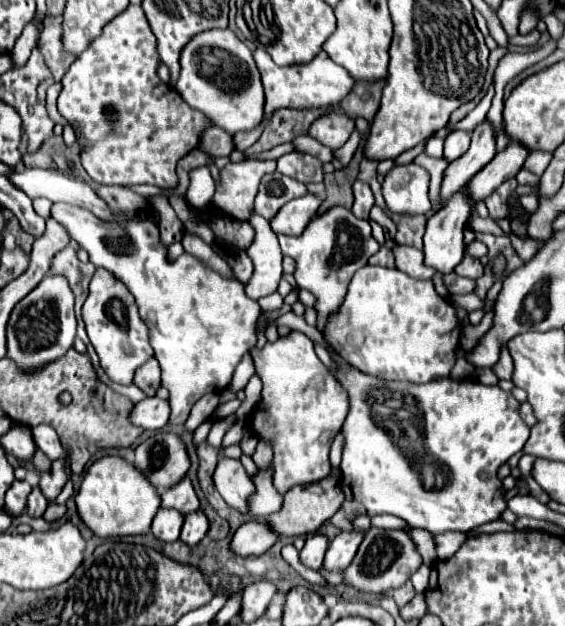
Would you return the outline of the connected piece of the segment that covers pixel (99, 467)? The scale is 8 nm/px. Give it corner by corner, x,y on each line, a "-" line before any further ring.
104,456
88,468
76,496
76,506
80,518
96,536
136,536
150,532
150,524
160,508
160,492
128,460
120,456

